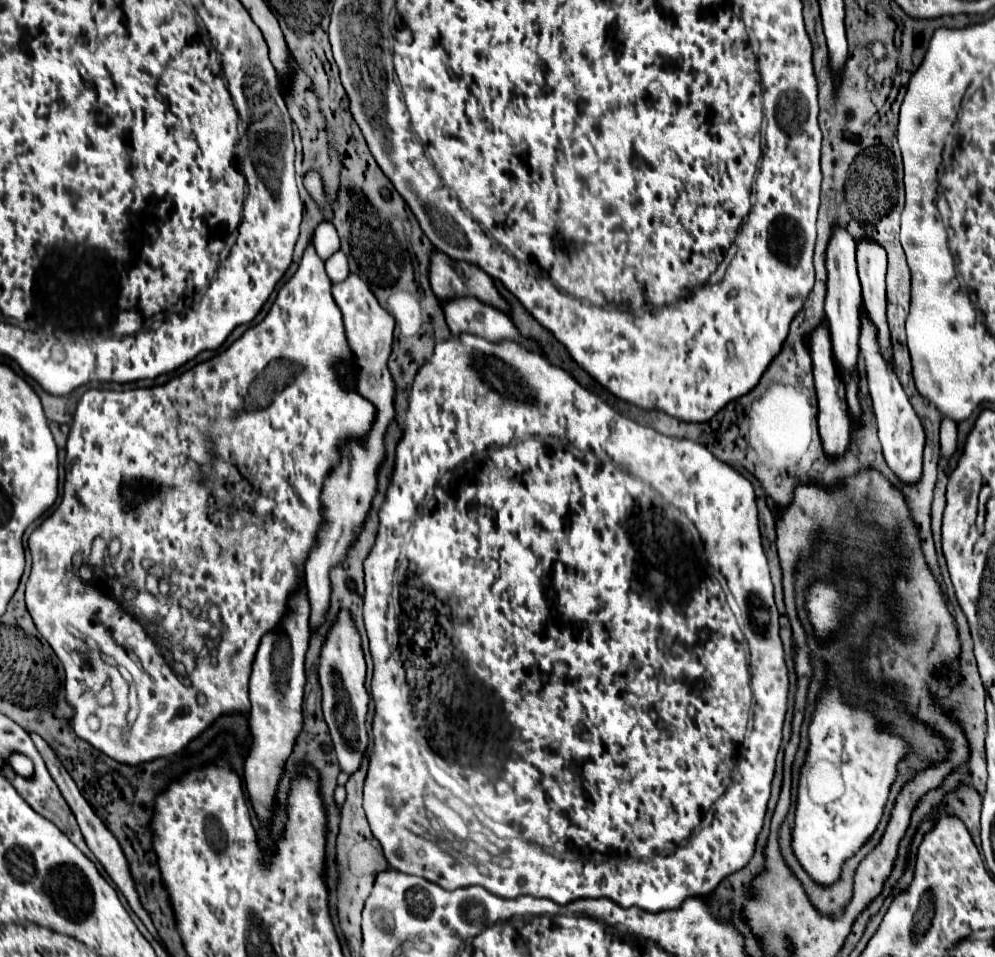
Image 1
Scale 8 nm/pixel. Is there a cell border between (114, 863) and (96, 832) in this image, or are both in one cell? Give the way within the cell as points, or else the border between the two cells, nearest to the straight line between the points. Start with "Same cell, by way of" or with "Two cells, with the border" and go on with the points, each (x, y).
Same cell, by way of (113, 846)

